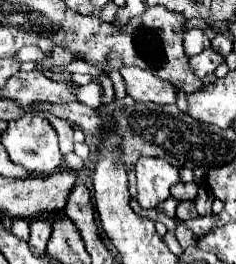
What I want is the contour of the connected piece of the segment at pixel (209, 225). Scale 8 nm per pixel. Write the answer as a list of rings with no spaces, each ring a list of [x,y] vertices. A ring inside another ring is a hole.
[[[210,215],[210,217],[194,217],[194,219],[188,219],[188,221],[184,221],[184,225],[190,229],[190,231],[194,231],[194,235],[196,237],[202,237],[202,235],[206,235],[206,233],[210,233],[212,229],[214,229],[214,215]]]

